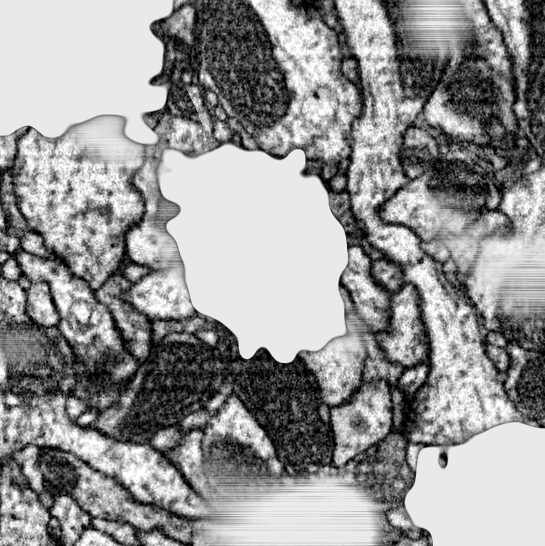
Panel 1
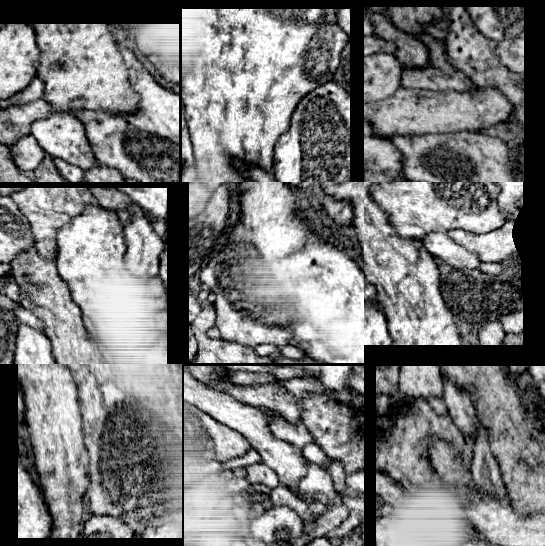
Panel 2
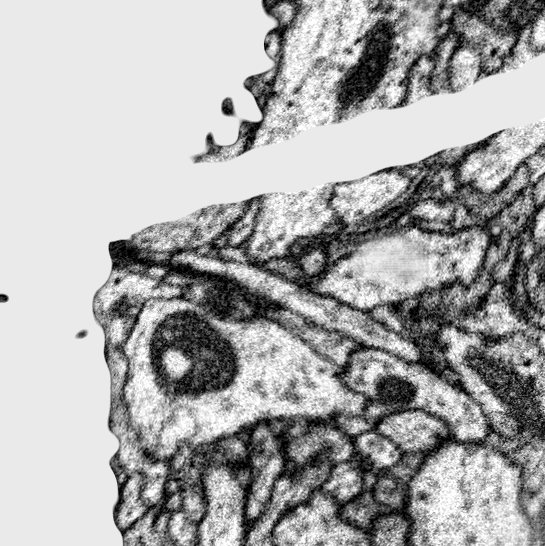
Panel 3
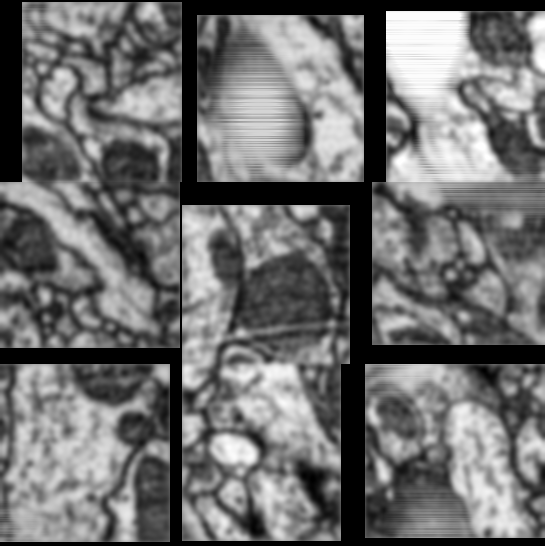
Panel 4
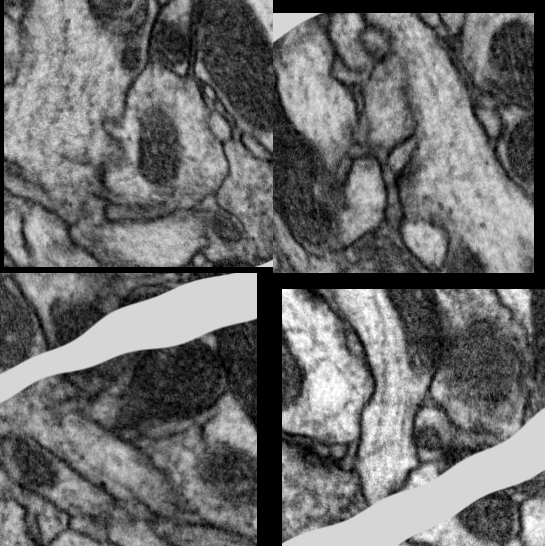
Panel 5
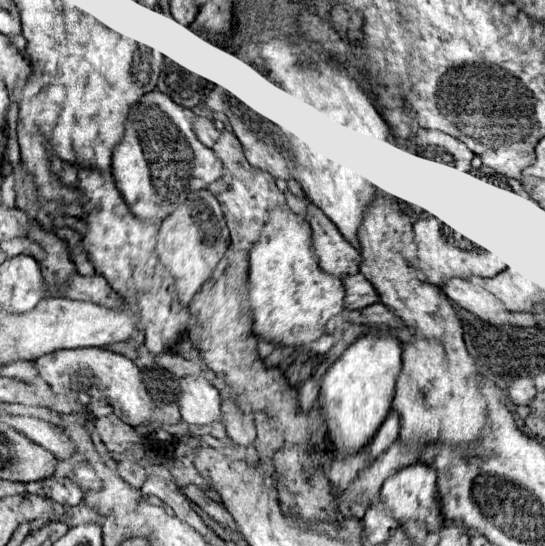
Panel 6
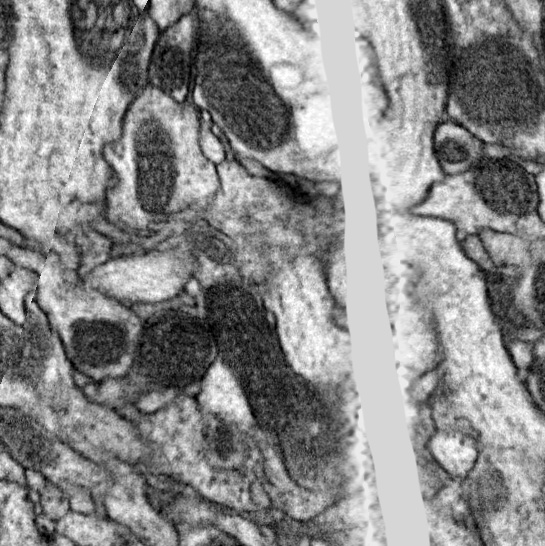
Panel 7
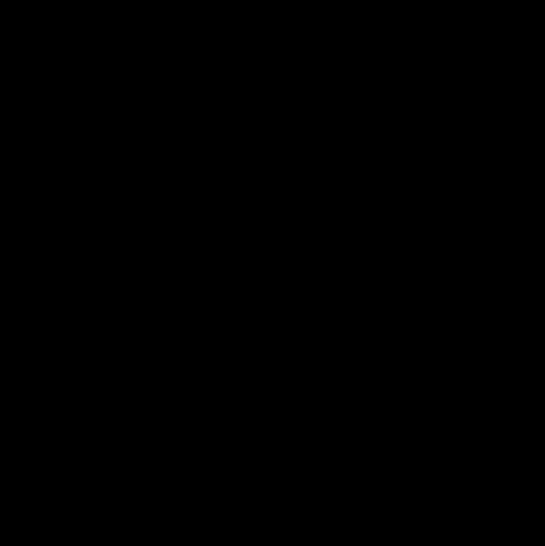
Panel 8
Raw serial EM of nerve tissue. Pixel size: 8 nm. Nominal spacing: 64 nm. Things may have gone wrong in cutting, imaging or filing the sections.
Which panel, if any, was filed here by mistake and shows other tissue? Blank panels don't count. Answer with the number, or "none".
3

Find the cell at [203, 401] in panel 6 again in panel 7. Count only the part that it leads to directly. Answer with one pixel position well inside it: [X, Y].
[229, 417]

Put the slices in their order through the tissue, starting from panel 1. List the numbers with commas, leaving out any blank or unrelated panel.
1, 5, 7, 4, 2, 6

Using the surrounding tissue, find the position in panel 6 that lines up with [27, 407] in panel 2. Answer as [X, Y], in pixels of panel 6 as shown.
[362, 36]

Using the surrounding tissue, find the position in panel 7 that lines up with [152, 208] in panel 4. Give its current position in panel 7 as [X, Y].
[142, 399]

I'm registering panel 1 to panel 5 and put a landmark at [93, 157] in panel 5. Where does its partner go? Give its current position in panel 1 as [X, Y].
[114, 215]

